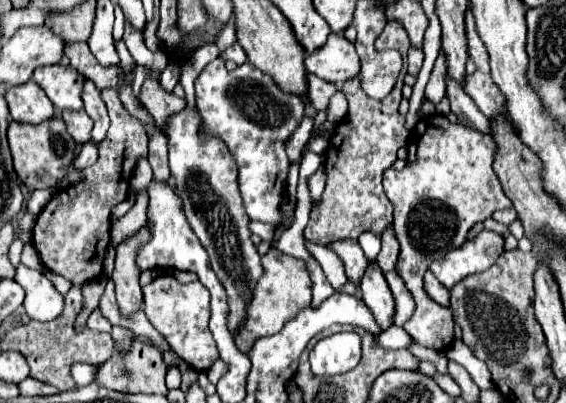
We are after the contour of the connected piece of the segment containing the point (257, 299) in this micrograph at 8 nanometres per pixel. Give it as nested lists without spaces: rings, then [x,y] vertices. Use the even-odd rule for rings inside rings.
[[[270,248],[268,254],[262,256],[262,266],[264,274],[256,284],[254,298],[248,306],[248,320],[240,326],[234,342],[240,352],[248,352],[250,346],[260,338],[260,336],[270,336],[276,334],[290,318],[296,316],[296,312],[304,306],[310,304],[312,300],[312,288],[310,288],[310,276],[306,272],[306,266],[302,260],[292,258],[282,254],[278,248]],[[308,284],[308,288],[306,288]]]

